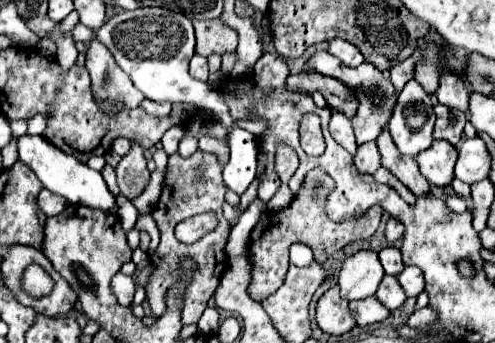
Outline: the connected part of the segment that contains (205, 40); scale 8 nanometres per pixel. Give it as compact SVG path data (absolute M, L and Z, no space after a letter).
M209 19L209 21L193 21L195 27L195 37L197 37L197 47L195 53L209 57L213 53L223 55L231 53L237 49L237 35L231 27L223 25L219 19Z

